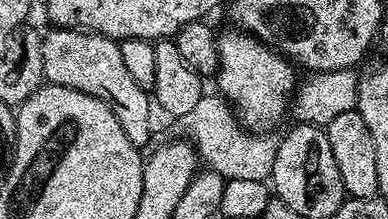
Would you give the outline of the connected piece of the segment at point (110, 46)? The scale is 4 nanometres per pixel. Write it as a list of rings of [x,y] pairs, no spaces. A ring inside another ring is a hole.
[[[53,28],[50,31],[50,34],[46,33],[41,40],[44,81],[54,86],[75,88],[79,92],[87,92],[87,96],[95,96],[99,100],[103,100],[103,104],[107,104],[107,108],[111,108],[111,112],[115,112],[115,120],[119,120],[123,132],[127,132],[127,140],[131,140],[131,144],[135,144],[138,148],[145,148],[149,137],[153,134],[154,107],[151,105],[151,98],[147,91],[139,88],[139,84],[135,84],[135,79],[127,73],[120,45],[112,38],[84,30]]]

